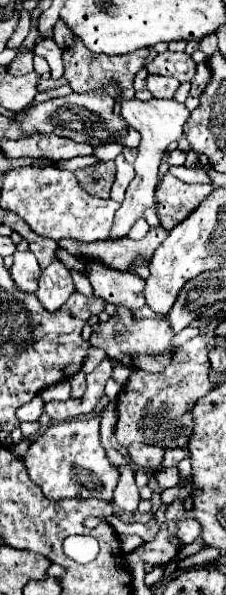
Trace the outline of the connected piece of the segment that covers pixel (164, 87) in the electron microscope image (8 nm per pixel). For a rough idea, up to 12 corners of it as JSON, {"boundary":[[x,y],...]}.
{"boundary":[[149,75],[147,89],[157,99],[173,99],[175,77]]}

